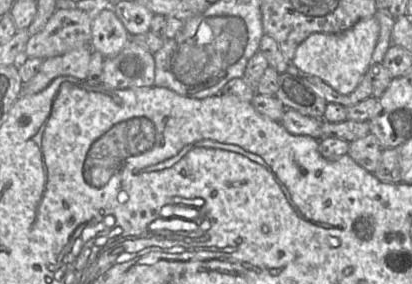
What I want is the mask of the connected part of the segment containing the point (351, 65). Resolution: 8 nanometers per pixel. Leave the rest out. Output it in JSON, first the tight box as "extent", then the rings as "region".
{"extent":[292,16,380,94],"region":[[[374,16],[358,21],[341,33],[311,34],[297,47],[292,63],[301,71],[320,78],[338,93],[350,94],[372,64],[379,32],[380,25]]]}

